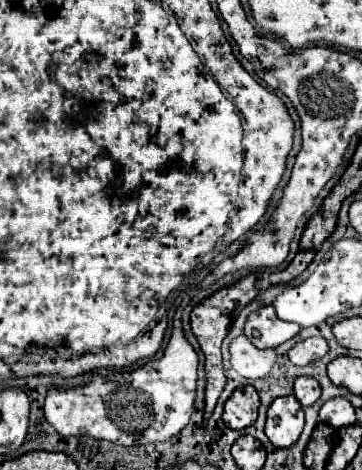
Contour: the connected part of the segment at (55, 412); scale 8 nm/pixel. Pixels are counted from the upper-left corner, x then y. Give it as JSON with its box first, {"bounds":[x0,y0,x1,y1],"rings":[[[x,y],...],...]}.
{"bounds":[42,324,198,446],"rings":[[[176,324],[164,356],[158,360],[148,360],[144,366],[136,368],[132,380],[124,380],[122,384],[118,384],[108,378],[94,376],[78,388],[48,386],[42,410],[46,420],[62,436],[88,434],[124,446],[134,446],[138,442],[164,442],[176,436],[188,424],[194,412],[196,368],[198,354],[184,338],[182,326]]]}

